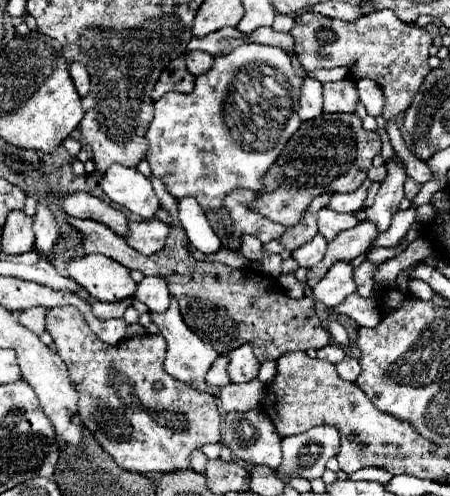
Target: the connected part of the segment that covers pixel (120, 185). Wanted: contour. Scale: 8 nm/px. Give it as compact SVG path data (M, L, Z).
M116 163L106 171L100 185L110 201L142 219L154 219L160 209L152 183L138 169L128 169Z

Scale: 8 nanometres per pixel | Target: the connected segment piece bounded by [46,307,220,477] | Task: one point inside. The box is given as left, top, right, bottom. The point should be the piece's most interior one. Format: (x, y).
(150, 424)

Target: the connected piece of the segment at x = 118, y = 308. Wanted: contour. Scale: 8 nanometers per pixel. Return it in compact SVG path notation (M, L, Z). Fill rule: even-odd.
M126 299L124 305L122 303L92 303L92 313L96 317L102 317L102 319L112 319L112 317L122 317L124 315L124 309L132 305L132 299Z

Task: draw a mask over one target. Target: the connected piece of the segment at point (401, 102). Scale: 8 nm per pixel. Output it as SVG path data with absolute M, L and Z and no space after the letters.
M390 9L362 15L352 23L334 21L330 17L322 17L320 13L306 11L296 17L296 25L290 35L294 37L294 53L306 71L346 65L358 79L368 77L376 81L386 97L382 111L384 119L404 115L414 93L430 71L428 47L432 45L432 37L422 27L402 23Z

